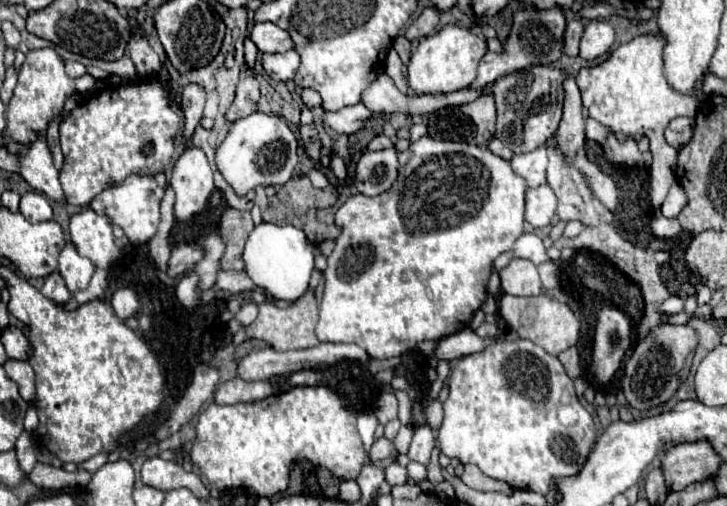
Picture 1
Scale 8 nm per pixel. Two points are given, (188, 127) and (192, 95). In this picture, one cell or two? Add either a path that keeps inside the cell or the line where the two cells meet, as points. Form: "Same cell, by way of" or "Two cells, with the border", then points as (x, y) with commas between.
Same cell, by way of (191, 121)

